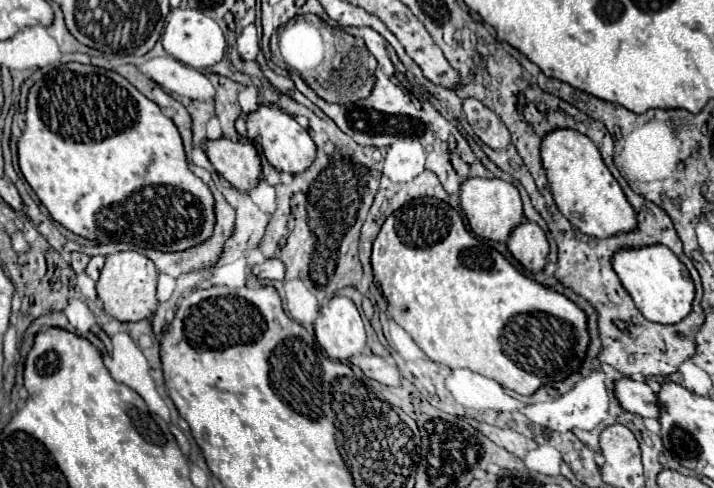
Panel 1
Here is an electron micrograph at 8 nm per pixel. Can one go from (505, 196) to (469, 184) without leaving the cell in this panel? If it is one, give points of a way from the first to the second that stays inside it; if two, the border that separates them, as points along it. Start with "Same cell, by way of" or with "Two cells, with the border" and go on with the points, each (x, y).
Same cell, by way of (502, 189)

